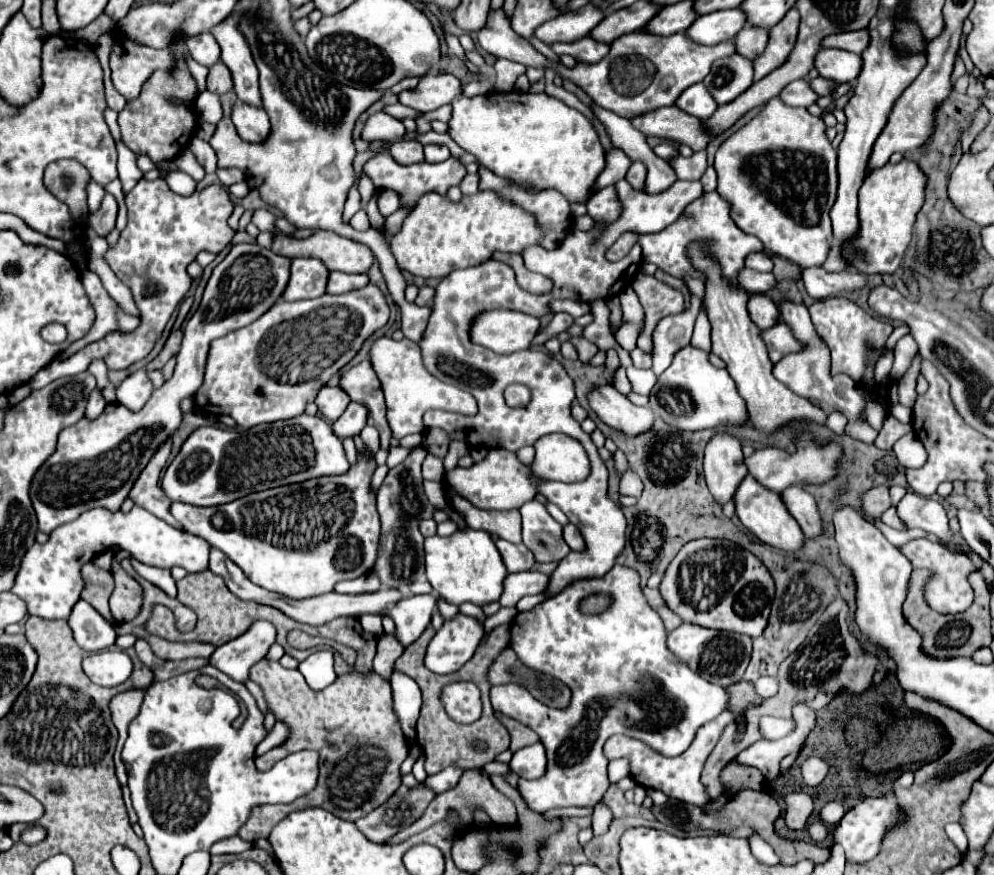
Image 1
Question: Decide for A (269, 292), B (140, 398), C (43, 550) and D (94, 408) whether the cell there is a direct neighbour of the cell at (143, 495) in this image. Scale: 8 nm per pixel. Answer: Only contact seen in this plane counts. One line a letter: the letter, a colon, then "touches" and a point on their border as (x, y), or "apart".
A: touches (147, 464)
B: apart
C: touches (158, 516)
D: apart

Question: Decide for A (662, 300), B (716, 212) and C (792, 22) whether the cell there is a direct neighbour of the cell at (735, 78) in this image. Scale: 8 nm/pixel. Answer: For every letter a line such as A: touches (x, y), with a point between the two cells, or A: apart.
A: apart
B: apart
C: touches (753, 70)

